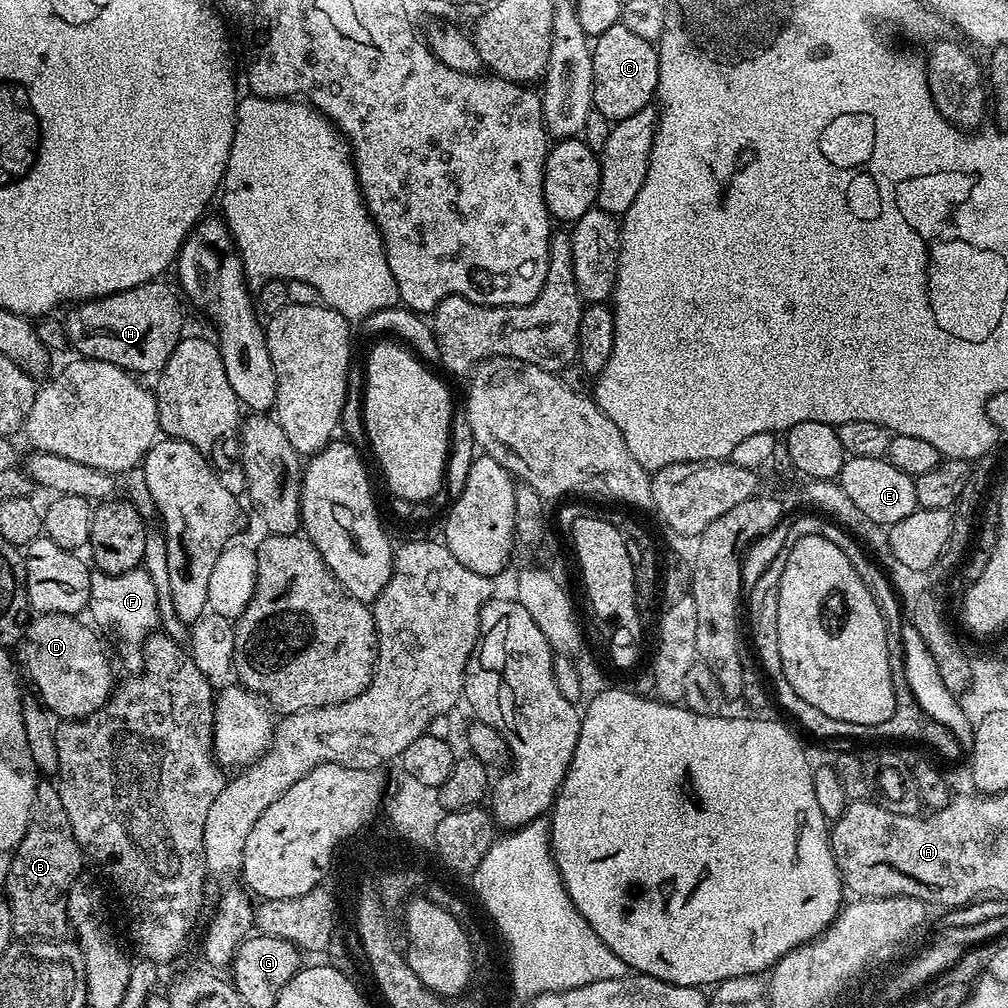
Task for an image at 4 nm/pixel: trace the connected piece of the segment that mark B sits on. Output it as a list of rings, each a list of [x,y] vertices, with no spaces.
[[[52,782],[37,783],[32,817],[22,842],[12,854],[8,871],[6,899],[12,915],[13,937],[59,940],[69,935],[68,895],[74,881],[81,879],[83,864],[84,850],[74,838],[74,830],[70,830],[59,787]]]

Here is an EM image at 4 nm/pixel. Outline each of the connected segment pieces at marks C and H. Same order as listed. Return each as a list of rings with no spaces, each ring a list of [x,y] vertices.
[[[622,23],[610,26],[601,36],[595,37],[591,45],[593,56],[592,107],[606,114],[613,122],[630,118],[638,110],[649,107],[656,96],[660,54],[656,44],[646,42],[638,34],[628,30]]]
[[[157,278],[130,290],[77,303],[73,307],[76,309],[66,316],[69,345],[73,349],[76,347],[81,357],[110,362],[133,374],[159,374],[166,366],[170,354],[174,354],[174,346],[178,346],[186,332],[185,305],[177,289],[173,285],[172,289],[164,282]]]

